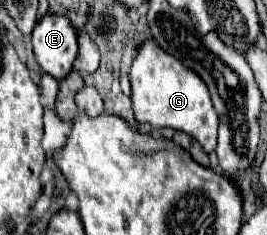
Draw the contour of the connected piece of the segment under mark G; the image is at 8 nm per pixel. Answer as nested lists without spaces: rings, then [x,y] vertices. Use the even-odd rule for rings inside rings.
[[[146,39],[138,45],[138,53],[130,67],[130,83],[132,83],[132,109],[134,117],[140,123],[150,123],[152,127],[172,127],[190,133],[198,139],[206,153],[216,149],[218,137],[218,115],[210,101],[206,83],[194,73],[186,69],[182,61],[170,57],[152,39]]]

